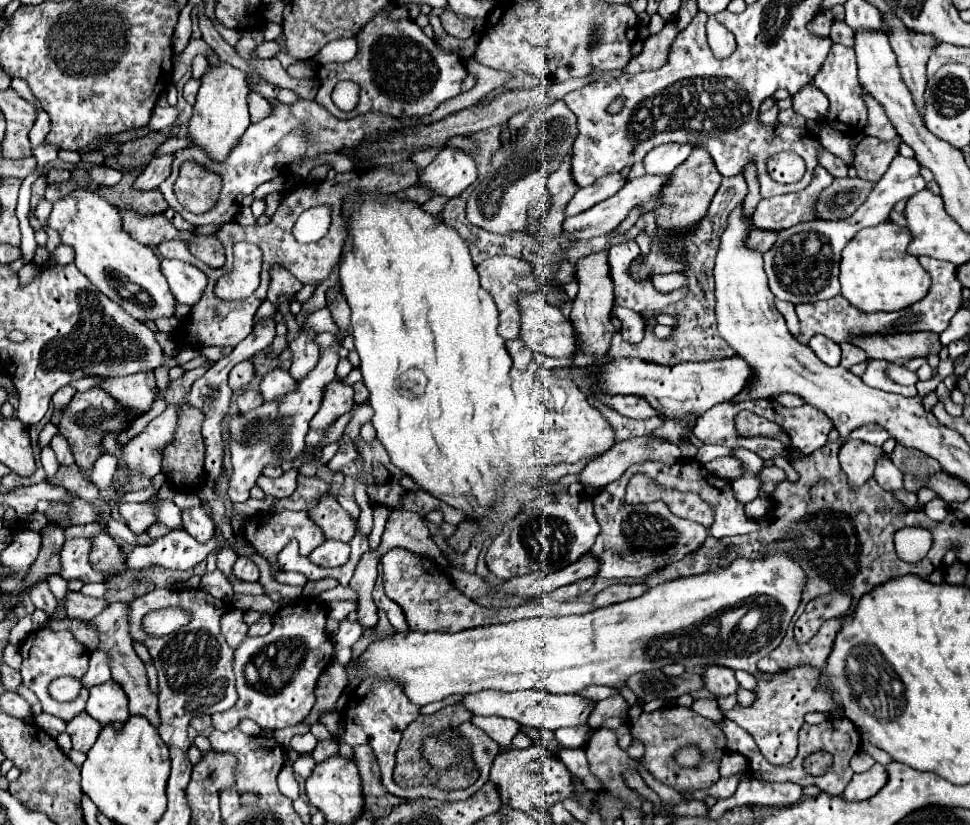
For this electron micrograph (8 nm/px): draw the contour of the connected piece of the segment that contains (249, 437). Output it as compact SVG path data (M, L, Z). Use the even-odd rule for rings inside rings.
M326 349L320 353L320 361L304 381L298 383L298 391L290 393L290 397L274 403L262 403L256 411L238 415L230 423L230 455L232 455L232 467L234 475L230 479L228 497L232 503L246 501L250 497L250 489L256 485L256 479L260 477L262 469L266 465L280 465L282 459L296 459L296 455L304 449L304 437L308 433L308 423L316 409L320 407L324 387L334 381L336 377L336 365L338 365L338 353L336 349Z

